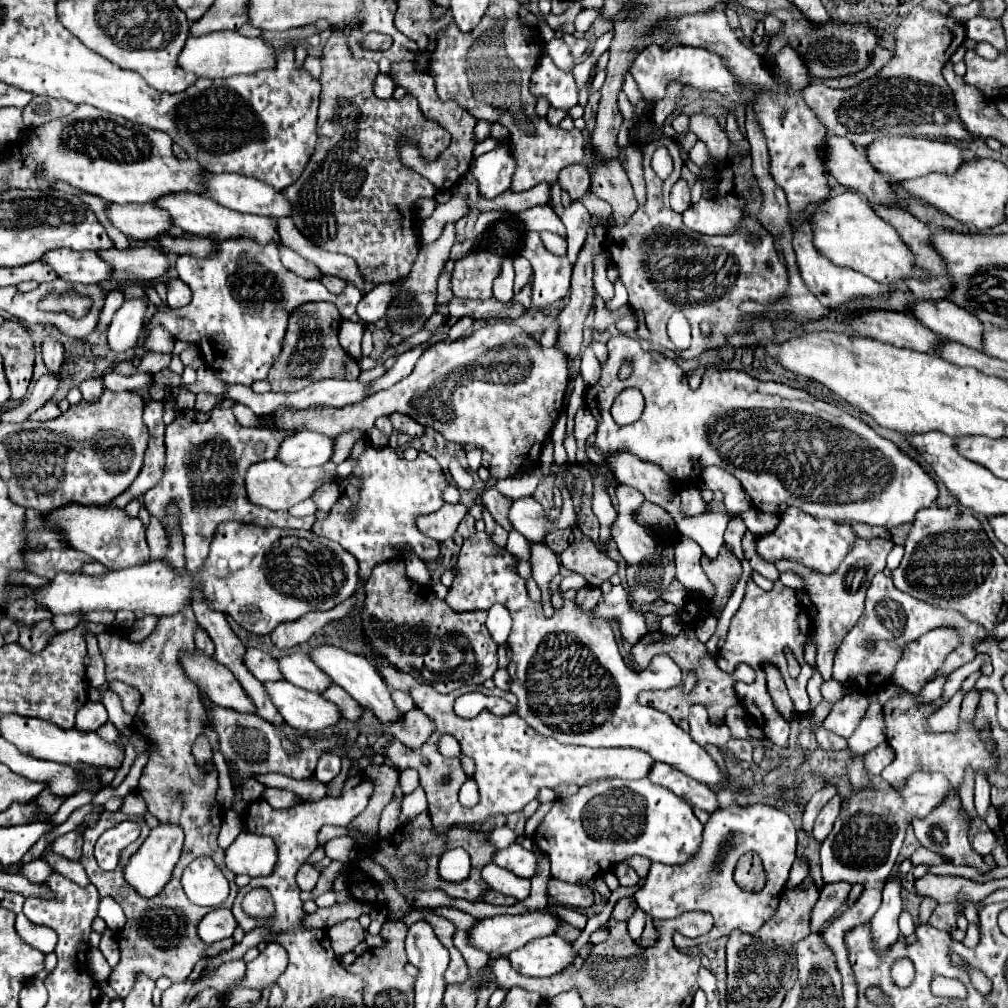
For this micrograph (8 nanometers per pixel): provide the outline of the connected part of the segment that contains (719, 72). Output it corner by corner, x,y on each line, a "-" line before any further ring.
651,46
649,50
643,50
637,56
637,60
633,62
633,68
631,68
631,76
635,78
639,90
643,92
643,96
649,102
655,102
655,100
663,98
665,86
671,80
679,80
681,84
691,84
691,86
701,88
701,90
717,90
721,94
731,96
737,104
745,104
749,100
749,90
751,90
751,88
741,86
735,80
735,76
727,70
725,62
717,54
711,54
709,50
697,48
697,46
675,46
667,52
663,52
661,48

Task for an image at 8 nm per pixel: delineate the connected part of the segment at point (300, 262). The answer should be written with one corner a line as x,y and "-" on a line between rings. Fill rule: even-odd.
281,246
279,248
279,256
281,256
281,262
287,270
299,274
299,276
305,276
305,278
319,278
319,268
311,262
307,262
305,258
301,258
299,254
295,254
293,250
289,250
287,246

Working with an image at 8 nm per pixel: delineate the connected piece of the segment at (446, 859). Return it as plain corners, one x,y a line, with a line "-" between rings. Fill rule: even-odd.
447,850
439,861
439,875
451,882
462,881
469,876
469,854
465,850

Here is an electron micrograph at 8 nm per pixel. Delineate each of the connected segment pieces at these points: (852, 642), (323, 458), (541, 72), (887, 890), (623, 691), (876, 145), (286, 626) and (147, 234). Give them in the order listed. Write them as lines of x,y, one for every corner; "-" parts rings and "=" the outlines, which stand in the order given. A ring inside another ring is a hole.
879,572
879,574
875,574
875,578
871,580
871,586
867,590
865,612
861,614
861,618
857,620
853,630
849,630
847,638
843,638
841,646
837,648
835,666
833,666
833,678
839,680
841,684
847,684
851,678
855,678
859,692
863,692
863,694
877,692
877,686
881,686
885,682
883,678
887,678
893,672
893,666
897,664
903,646
907,642
919,638
927,630
937,628
937,626
953,626
953,628
957,628
961,632
961,642
963,642
963,646
959,646
957,650
951,652
951,656
947,658
947,662
943,664
943,668
937,674
949,674
949,672
957,670
959,666
963,666
965,662
971,662
975,658
973,642
989,636
983,630
983,626
965,620
959,612
935,608
935,606
931,606
927,602
921,602
921,600
901,592
893,584
893,580
889,576
=
297,432
287,436
277,452
277,460
285,466
311,468
323,466
333,454
333,440
317,432
=
543,52
537,72
533,74
531,92
535,96
547,96
551,106
555,108
573,108
577,104
577,86
575,78
569,72
559,70
553,60
=
891,872
883,888
883,904
871,920
871,930
873,930
873,940
875,940
877,950
891,946
899,936
897,918
903,910
901,890
903,890
903,880
895,872
=
475,532
463,542
457,562
459,574
445,598
445,602
457,612
473,608
491,608
495,602
501,602
509,608
513,618
513,630
509,634
509,646
513,650
513,656
507,670
511,674
511,692
519,700
515,712
529,726
533,726
545,736
553,736
561,744
581,744
591,748
639,748
649,752
653,760
667,762
707,786
719,784
723,776
713,758
705,752
705,748
701,748
667,714
649,706
641,706
637,702
637,694
643,688
679,686
683,680
681,668
669,656
660,654
651,660
646,669
631,670
619,654
611,620
595,616
595,608
581,610
575,600
563,598
561,590
557,592
563,600
563,606
555,608
555,614
551,618
545,618
543,604
533,602
529,598
525,580
515,572
515,566
517,558
507,552
507,548
497,546
489,538
489,534
-
575,716
579,720
603,720
603,724
591,730
577,732
571,730
569,722
559,724
559,728
551,728
543,722
571,720
=
885,136
877,138
865,148
867,160
873,164
877,172
881,172
891,182
911,180
929,172
945,172
951,174
963,162
963,152
951,142
939,142
929,138
915,138
915,136
=
347,600
347,602
335,606
329,612
309,612
309,614
303,614
301,618
297,618
297,622
283,622
283,624
279,624
271,632
273,644
279,646
279,648
291,648
295,644
301,644
301,642
309,640
317,630
321,630
331,620
349,614
351,604
353,602
=
107,204
105,214
109,222
119,228
127,238
151,242
163,232
169,232
171,218
169,212
157,208
155,204

